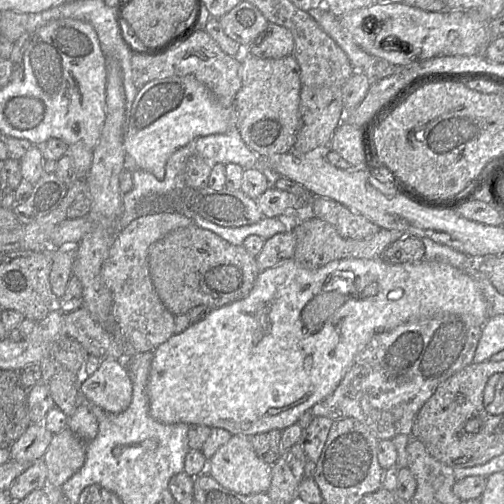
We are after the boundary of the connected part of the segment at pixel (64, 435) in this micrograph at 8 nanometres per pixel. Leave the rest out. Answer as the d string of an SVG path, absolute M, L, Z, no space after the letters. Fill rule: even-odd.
M67 426L53 435L43 460L47 466L47 484L61 488L84 465L86 442Z

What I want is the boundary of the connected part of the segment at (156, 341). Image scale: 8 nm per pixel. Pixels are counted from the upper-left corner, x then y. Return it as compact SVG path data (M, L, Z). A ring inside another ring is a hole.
M159 213L141 216L120 232L112 244L107 260L102 266L102 279L113 298L112 333L96 322L84 307L66 313L63 333L77 340L89 355L100 359L124 361L133 355L154 351L174 335L175 316L159 299L149 272L149 247L166 234L193 224L191 218L177 213Z

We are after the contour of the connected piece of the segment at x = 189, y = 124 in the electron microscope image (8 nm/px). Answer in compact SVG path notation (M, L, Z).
M171 76L152 80L139 89L132 104L129 124L124 134L124 149L133 168L153 173L159 180L165 175L168 158L197 137L223 134L232 127L233 108L222 105L210 89L193 76Z

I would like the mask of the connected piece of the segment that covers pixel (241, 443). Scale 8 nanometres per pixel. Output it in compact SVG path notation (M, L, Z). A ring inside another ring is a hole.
M232 435L210 458L206 472L226 489L243 495L253 495L267 493L271 484L271 468L272 465L257 456L250 437Z

